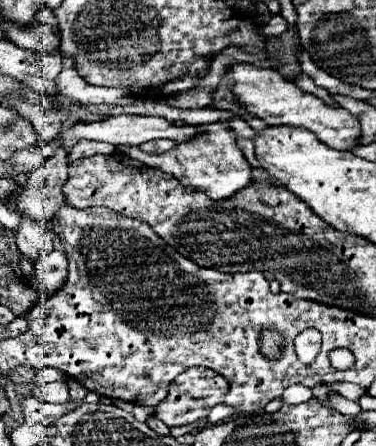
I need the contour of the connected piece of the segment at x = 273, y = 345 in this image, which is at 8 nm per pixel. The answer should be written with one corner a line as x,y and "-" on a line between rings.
262,333
262,355
278,359
278,353
282,351
282,335
280,333

